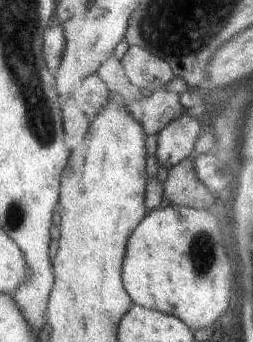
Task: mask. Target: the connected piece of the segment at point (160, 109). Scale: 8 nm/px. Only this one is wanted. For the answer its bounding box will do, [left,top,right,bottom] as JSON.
[128,90,186,135]

